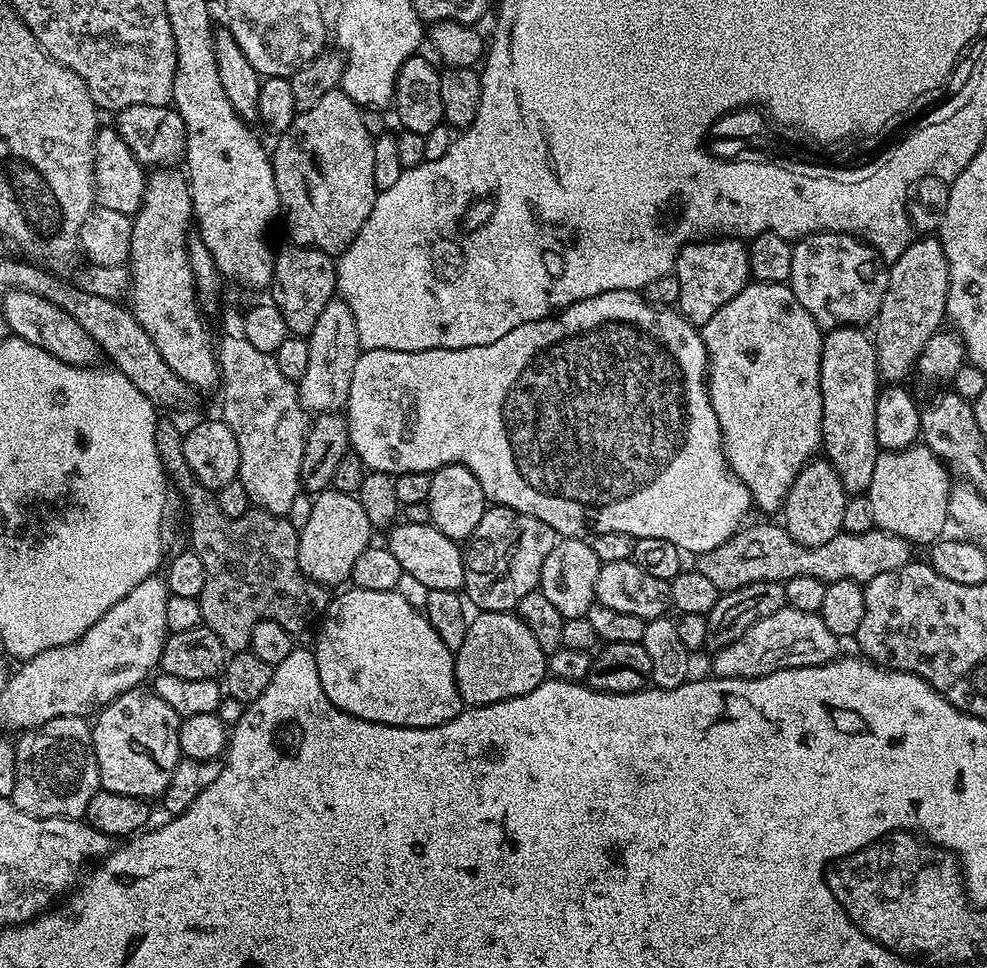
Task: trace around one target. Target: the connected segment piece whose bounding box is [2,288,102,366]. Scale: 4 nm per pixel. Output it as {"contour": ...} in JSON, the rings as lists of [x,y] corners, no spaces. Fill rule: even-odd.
{"contour":[[[11,289],[3,293],[4,312],[2,319],[8,323],[11,335],[46,350],[50,355],[77,366],[92,366],[102,356],[102,351],[94,338],[78,324],[66,310],[59,308],[54,302],[39,297],[36,293],[28,293],[22,289]]]}

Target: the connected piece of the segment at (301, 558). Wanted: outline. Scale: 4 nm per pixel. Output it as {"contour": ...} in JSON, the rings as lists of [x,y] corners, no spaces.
{"contour":[[[325,490],[315,497],[312,509],[299,525],[300,541],[298,542],[298,562],[300,568],[314,582],[325,586],[343,585],[351,577],[352,567],[362,554],[373,543],[374,529],[362,510],[355,495]]]}

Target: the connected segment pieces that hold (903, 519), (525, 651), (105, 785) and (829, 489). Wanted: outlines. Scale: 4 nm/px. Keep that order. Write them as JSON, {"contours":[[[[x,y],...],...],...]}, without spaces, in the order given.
{"contours":[[[[923,442],[897,452],[881,451],[874,462],[874,478],[866,493],[870,514],[874,514],[874,522],[881,532],[898,534],[916,546],[931,545],[945,535],[944,527],[949,527],[948,495],[952,486],[944,461]]],[[[480,612],[471,617],[466,639],[460,649],[454,653],[456,657],[456,685],[460,691],[460,699],[465,705],[479,706],[493,704],[510,698],[518,698],[522,694],[530,694],[548,676],[548,658],[538,646],[534,634],[526,630],[519,616],[512,612]]],[[[137,686],[123,692],[99,709],[91,721],[100,787],[105,792],[141,798],[163,797],[166,786],[170,786],[170,774],[182,758],[178,744],[181,716],[170,710],[155,690],[144,690]]],[[[813,458],[804,465],[798,478],[794,478],[794,486],[790,486],[782,509],[782,527],[796,544],[807,548],[822,546],[822,542],[830,542],[830,538],[844,531],[842,513],[848,499],[849,493],[845,492],[832,463],[826,458]]]]}

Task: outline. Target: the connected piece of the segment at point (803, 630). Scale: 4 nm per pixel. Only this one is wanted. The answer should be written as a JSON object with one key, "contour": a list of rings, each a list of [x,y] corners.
{"contour":[[[785,606],[774,614],[754,622],[744,631],[742,638],[734,638],[730,646],[722,646],[711,653],[711,675],[716,678],[741,676],[747,680],[753,680],[787,668],[809,668],[828,664],[831,660],[837,659],[841,651],[840,644],[838,637],[830,634],[830,630],[826,630],[826,622],[822,622],[820,615]]]}

